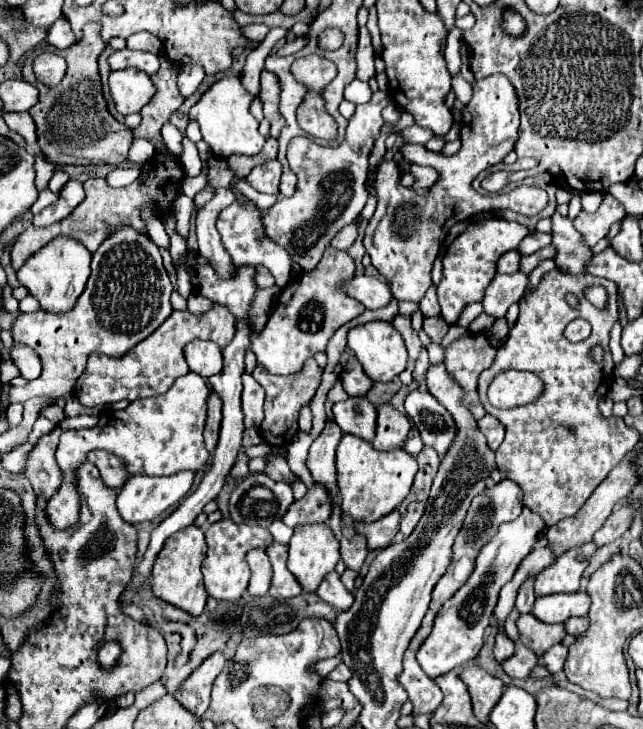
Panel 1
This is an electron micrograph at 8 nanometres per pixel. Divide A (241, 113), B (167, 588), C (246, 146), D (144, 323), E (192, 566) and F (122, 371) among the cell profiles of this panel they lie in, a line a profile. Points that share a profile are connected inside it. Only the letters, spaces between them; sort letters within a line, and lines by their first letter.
A C
B E
D
F

